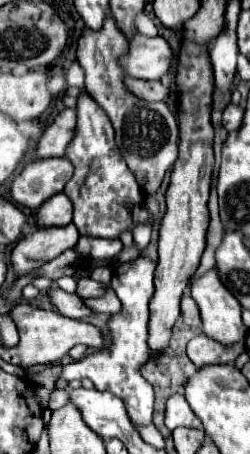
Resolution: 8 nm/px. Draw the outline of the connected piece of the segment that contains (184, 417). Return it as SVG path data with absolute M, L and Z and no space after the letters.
M176 393L168 399L164 423L170 431L174 431L176 427L196 427L196 429L202 427L200 419L194 415L194 411L188 407L184 395L180 395L180 393Z

